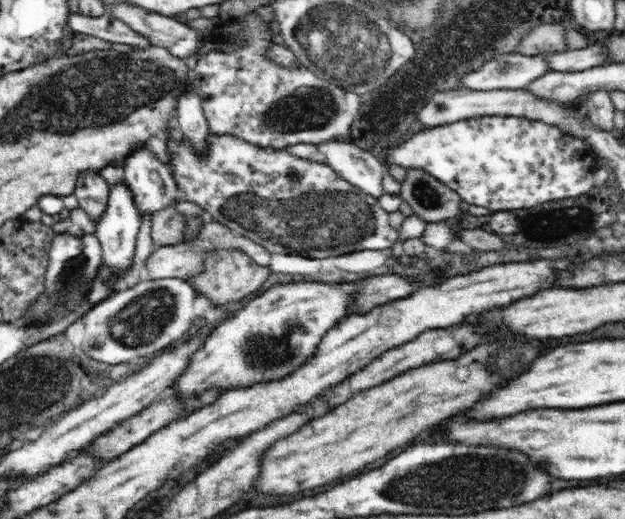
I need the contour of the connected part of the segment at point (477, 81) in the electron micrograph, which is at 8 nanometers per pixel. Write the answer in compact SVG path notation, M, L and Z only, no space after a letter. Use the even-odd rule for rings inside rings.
M518 52L501 54L496 58L492 58L494 62L485 62L477 71L470 71L458 80L460 88L468 88L469 90L517 90L525 89L532 80L541 78L545 72L548 72L547 60L545 58L549 54L536 54L526 56Z

